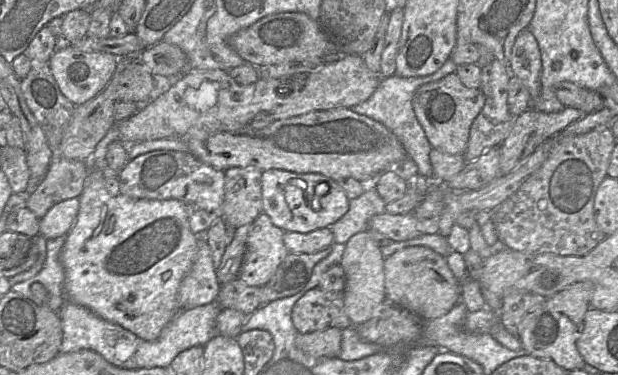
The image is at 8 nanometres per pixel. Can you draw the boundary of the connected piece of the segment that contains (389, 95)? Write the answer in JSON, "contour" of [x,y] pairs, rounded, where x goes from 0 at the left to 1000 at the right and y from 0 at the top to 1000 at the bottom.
{"contour":[[[730,152],[699,200],[683,205],[649,205],[638,197],[633,205],[620,205],[602,256],[595,267],[570,288],[576,301],[592,307],[621,331],[628,344],[631,344],[650,381],[660,416],[673,432],[678,467],[686,467],[691,475],[702,475],[701,448],[696,429],[696,408],[701,392],[673,309],[668,288],[668,259],[680,229],[689,221],[709,216],[720,203],[735,195],[739,176],[741,173]]]}

